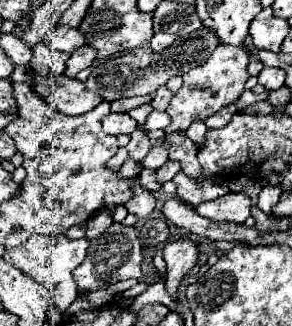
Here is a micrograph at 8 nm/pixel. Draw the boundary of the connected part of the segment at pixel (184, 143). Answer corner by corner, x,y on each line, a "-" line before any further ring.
169,133
165,135
163,147
169,151
171,161
179,161
185,175
199,177
201,165
197,161
197,145
185,133

